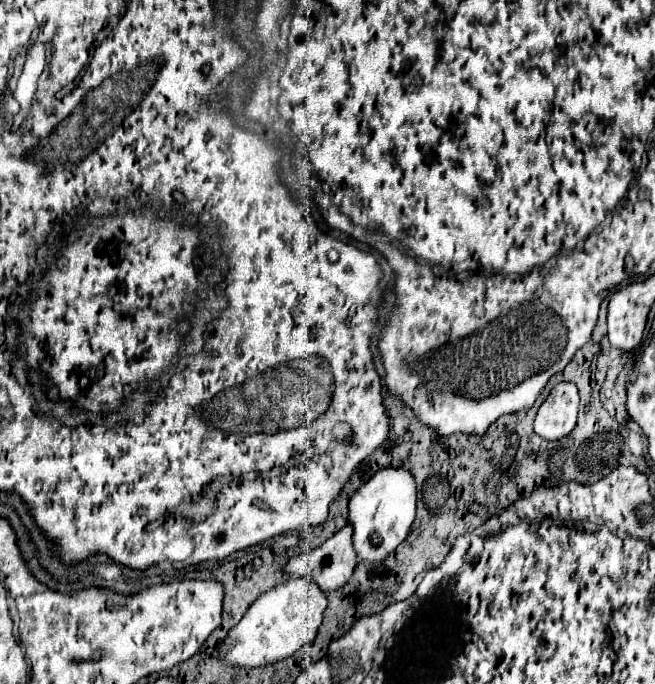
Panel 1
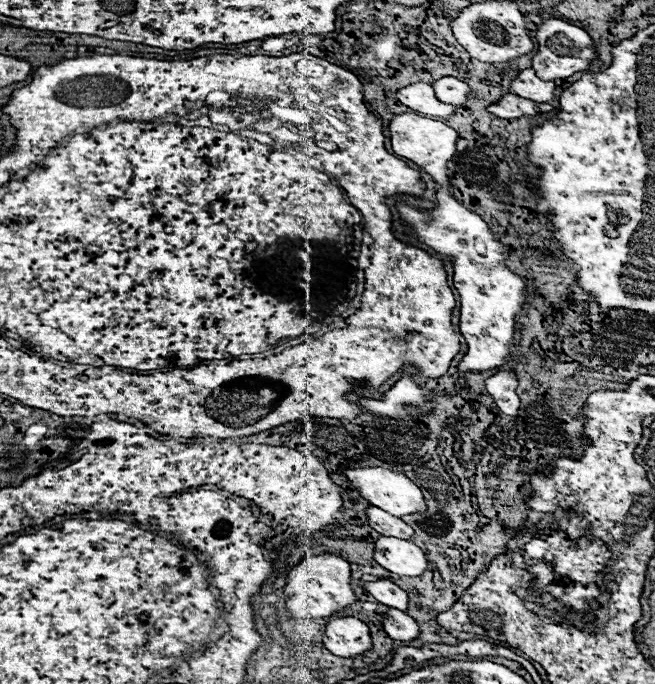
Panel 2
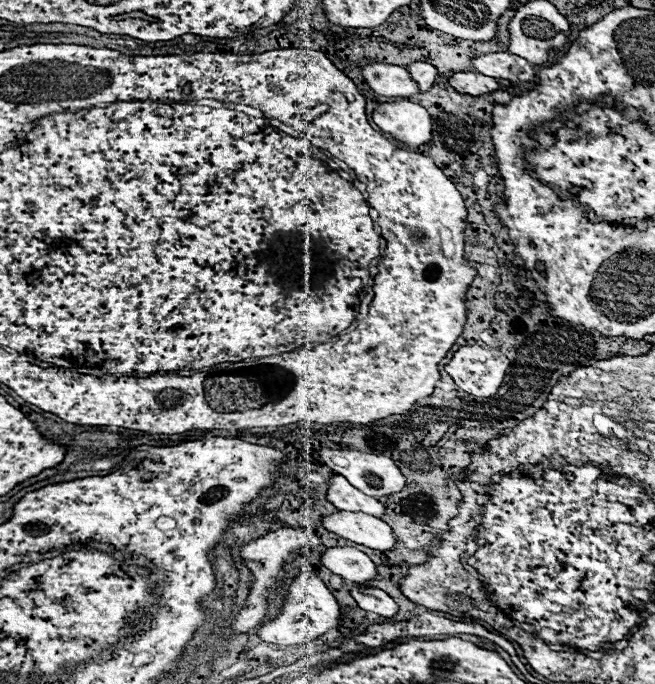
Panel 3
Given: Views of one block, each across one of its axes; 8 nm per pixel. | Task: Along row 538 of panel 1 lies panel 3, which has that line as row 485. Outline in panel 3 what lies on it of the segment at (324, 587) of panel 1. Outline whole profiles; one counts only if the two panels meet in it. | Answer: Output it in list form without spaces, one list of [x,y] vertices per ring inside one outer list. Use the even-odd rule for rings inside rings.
[[[340,474],[330,476],[326,500],[332,502],[338,510],[356,510],[356,512],[364,512],[364,514],[370,514],[370,516],[378,516],[378,518],[386,512],[386,508],[376,498],[366,496],[364,492],[356,490]]]

